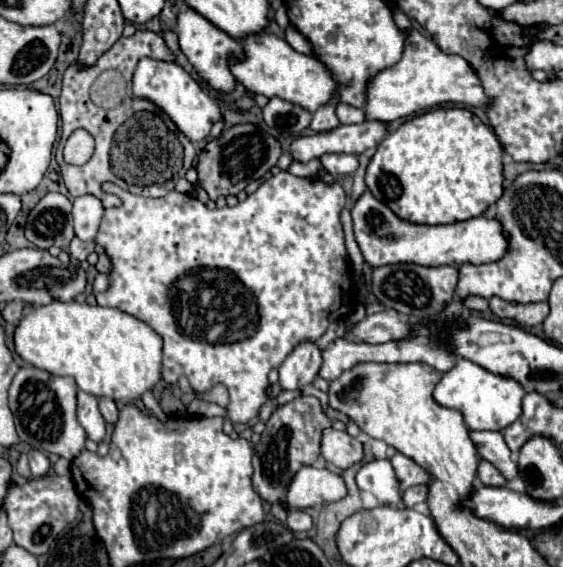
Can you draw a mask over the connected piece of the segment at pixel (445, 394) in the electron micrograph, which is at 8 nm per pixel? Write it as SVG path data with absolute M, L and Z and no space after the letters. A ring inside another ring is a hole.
M459 358L457 364L441 376L433 396L441 406L459 410L465 418L467 428L471 430L505 430L521 416L521 402L523 402L525 390L519 382L511 378L491 374L479 364L467 358Z

